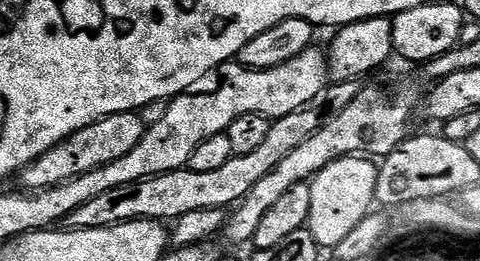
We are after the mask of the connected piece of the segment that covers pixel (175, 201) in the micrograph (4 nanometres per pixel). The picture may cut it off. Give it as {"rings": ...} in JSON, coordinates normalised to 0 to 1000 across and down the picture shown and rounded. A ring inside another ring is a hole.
{"rings":[[[754,310],[698,314],[656,372],[652,414],[638,406],[619,429],[602,429],[602,444],[567,464],[560,525],[535,563],[525,590],[492,598],[469,613],[463,644],[446,659],[402,659],[396,644],[363,651],[329,667],[325,682],[285,690],[277,705],[252,705],[252,720],[233,720],[213,751],[194,751],[185,782],[160,797],[138,839],[138,862],[150,881],[200,881],[250,866],[256,851],[283,851],[288,835],[319,835],[325,843],[363,843],[385,828],[385,812],[410,812],[410,797],[488,793],[550,674],[560,674],[602,598],[644,536],[677,475],[702,460],[735,383],[760,341]]]}

